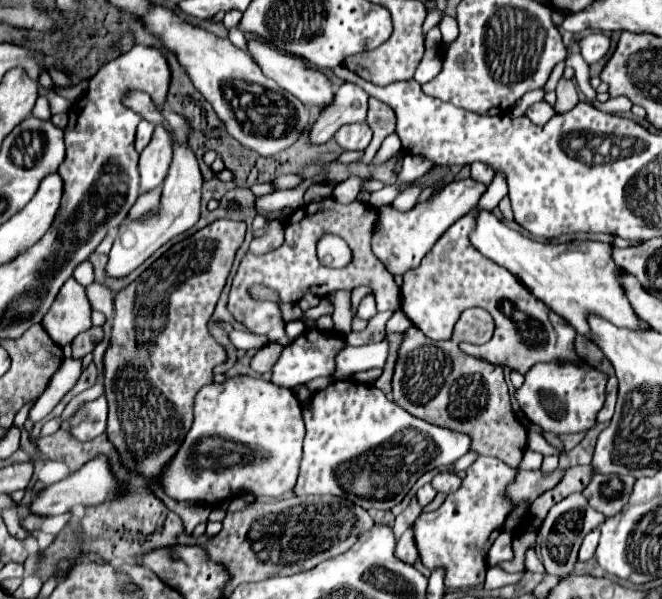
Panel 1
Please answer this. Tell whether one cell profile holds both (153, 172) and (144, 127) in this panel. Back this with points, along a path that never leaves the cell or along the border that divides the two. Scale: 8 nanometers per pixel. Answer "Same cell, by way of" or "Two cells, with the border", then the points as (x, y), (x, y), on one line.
Two cells, with the border (139, 153), (143, 152), (143, 150), (149, 145), (149, 142), (151, 141), (151, 138), (154, 134), (154, 127)

